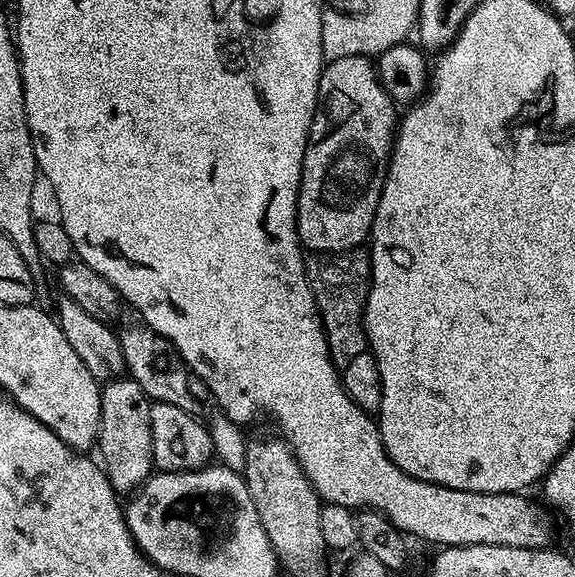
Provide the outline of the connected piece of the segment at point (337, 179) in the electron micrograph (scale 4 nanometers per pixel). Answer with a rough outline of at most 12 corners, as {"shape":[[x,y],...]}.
{"shape":[[367,56],[318,82],[298,182],[307,252],[367,242],[396,104]]}

